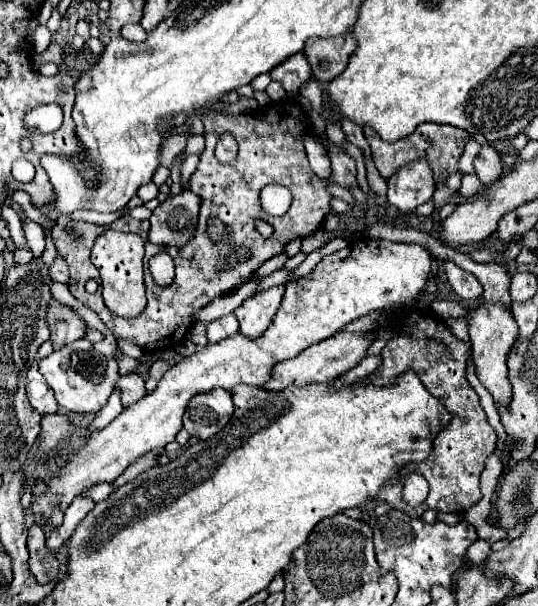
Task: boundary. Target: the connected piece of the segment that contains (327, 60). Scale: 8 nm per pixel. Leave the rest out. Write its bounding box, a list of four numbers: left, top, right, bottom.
[304,31,356,81]

